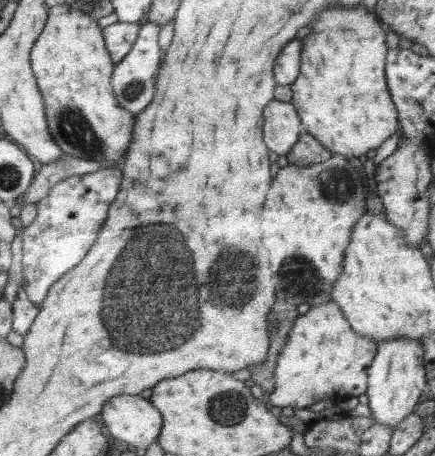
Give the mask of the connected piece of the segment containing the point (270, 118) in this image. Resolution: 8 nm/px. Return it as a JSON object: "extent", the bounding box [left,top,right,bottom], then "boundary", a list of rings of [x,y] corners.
{"extent":[262,100,304,156],"boundary":[[[272,100],[267,103],[262,112],[263,125],[262,125],[262,140],[265,148],[277,156],[286,156],[287,151],[291,150],[291,147],[297,141],[298,135],[304,132],[304,127],[301,126],[297,115],[295,114],[295,109],[291,106],[291,103],[279,102]]]}

